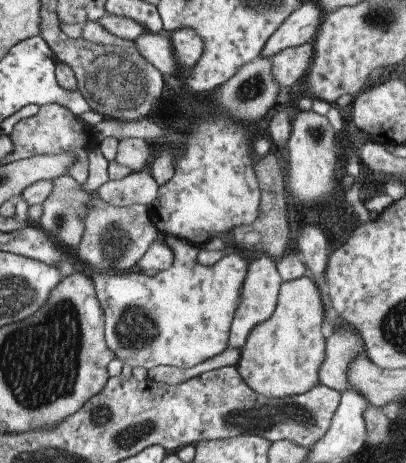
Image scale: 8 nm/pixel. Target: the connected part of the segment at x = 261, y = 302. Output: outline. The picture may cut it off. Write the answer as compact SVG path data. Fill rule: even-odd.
M260 256L258 260L254 260L249 265L244 284L242 284L242 300L240 300L240 306L234 312L228 349L238 348L241 350L253 328L256 328L258 324L267 325L269 318L276 309L277 297L282 284L282 278L277 270L277 261L272 260L272 257Z

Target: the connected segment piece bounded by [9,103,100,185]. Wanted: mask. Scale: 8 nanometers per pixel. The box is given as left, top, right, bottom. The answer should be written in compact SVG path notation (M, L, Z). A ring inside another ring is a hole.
M51 103L40 107L36 116L23 118L13 128L10 140L14 144L14 150L10 159L18 161L21 159L34 158L38 154L70 154L74 158L74 164L68 168L68 175L76 180L78 185L84 184L89 176L88 153L100 142L93 142L91 137L92 127L86 126L78 116L74 115L68 108L57 103Z

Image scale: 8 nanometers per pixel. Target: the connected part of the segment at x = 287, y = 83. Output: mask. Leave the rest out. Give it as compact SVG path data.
M312 42L282 50L272 59L272 76L278 86L288 89L305 77L312 63Z

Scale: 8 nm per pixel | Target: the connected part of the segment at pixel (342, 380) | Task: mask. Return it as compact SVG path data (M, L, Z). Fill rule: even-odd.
M350 325L336 328L326 339L324 362L318 368L319 384L339 392L348 389L348 366L364 349L358 331Z

